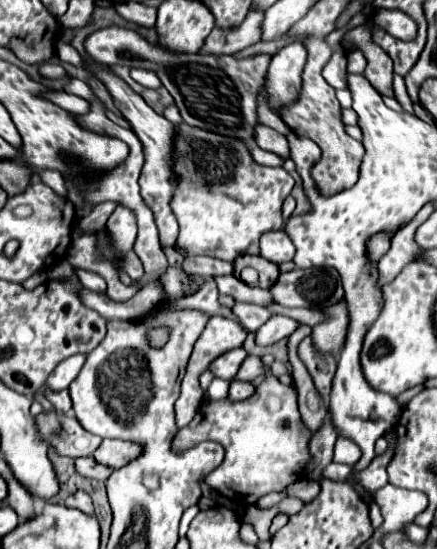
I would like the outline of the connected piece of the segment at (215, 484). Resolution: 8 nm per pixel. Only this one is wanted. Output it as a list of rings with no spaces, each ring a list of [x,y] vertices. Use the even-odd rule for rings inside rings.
[[[264,367],[262,383],[250,399],[238,403],[204,399],[190,425],[176,433],[172,449],[181,453],[203,441],[222,443],[226,451],[222,465],[216,467],[204,483],[221,496],[245,504],[255,504],[262,495],[282,491],[296,481],[310,457],[310,431],[300,421],[296,393],[290,385],[282,385],[270,367]]]

